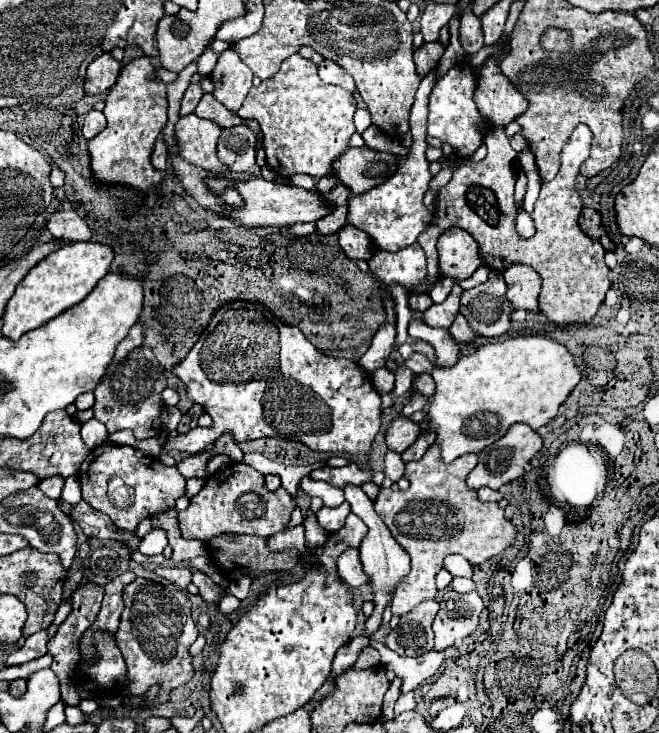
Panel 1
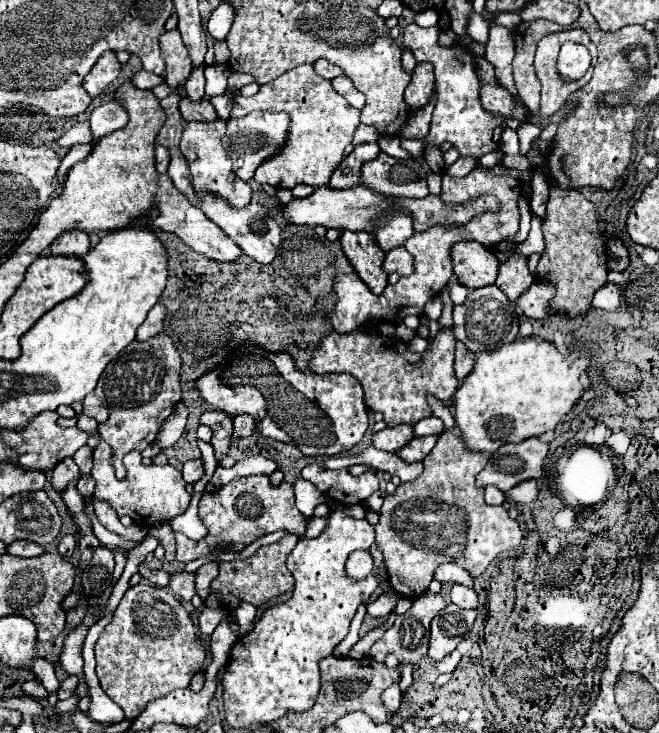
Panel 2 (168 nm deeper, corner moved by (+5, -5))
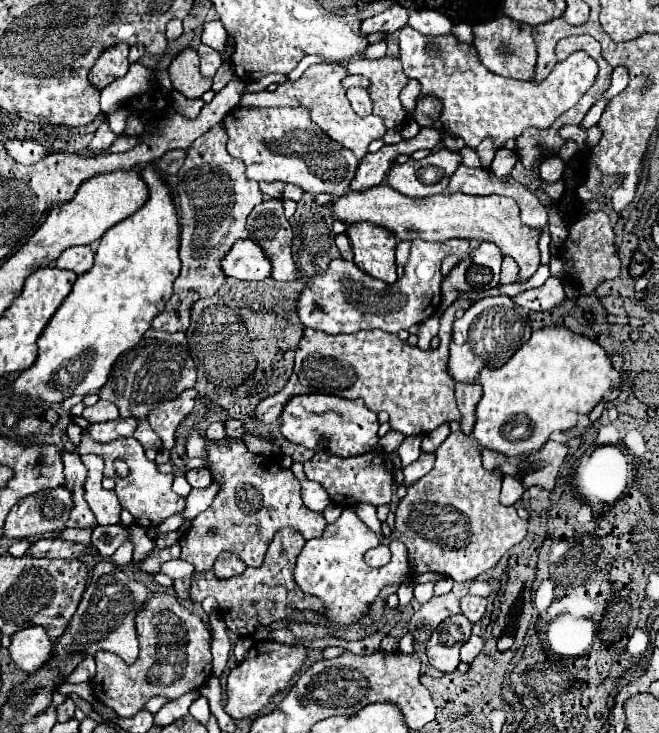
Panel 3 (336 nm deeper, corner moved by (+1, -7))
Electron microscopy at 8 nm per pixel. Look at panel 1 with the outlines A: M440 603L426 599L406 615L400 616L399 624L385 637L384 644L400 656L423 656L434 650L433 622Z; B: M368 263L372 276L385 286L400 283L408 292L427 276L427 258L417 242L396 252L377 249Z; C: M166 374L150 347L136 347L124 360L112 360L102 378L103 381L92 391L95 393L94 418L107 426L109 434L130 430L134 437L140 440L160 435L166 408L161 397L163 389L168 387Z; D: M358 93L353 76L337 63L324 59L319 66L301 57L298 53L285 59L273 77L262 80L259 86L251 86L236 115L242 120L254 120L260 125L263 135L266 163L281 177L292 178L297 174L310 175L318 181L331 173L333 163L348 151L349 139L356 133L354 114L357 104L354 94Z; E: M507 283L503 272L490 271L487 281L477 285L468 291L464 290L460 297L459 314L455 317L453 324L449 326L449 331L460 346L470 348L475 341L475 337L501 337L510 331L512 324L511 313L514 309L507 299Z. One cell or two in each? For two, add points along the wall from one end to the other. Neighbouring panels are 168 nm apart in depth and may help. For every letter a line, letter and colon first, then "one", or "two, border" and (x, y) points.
A: one
B: one
C: one
D: two, border (318, 66), (317, 74), (324, 82), (342, 86), (353, 94)
E: two, border (459, 314), (468, 325), (477, 335)

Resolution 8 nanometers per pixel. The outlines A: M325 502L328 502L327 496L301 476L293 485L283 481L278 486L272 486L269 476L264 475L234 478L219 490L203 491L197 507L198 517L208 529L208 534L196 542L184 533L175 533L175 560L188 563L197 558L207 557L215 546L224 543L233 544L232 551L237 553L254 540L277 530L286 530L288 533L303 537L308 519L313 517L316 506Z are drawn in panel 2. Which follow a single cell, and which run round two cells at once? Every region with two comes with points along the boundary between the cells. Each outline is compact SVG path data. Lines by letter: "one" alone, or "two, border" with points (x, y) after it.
A: two, border (293, 485), (295, 505), (307, 519)

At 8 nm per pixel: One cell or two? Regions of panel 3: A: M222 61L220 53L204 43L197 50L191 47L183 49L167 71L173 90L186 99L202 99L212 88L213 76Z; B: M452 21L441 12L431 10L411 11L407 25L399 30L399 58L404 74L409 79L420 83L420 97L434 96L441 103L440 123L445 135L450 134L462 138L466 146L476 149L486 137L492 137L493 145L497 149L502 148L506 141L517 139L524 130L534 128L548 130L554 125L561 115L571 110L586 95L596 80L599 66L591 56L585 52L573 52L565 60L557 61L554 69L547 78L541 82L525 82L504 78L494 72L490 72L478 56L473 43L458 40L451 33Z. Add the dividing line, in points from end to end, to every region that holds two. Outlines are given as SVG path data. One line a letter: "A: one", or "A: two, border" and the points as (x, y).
A: two, border (197, 50), (199, 70), (205, 76), (212, 78)
B: two, border (407, 25), (424, 34), (438, 35), (450, 33)

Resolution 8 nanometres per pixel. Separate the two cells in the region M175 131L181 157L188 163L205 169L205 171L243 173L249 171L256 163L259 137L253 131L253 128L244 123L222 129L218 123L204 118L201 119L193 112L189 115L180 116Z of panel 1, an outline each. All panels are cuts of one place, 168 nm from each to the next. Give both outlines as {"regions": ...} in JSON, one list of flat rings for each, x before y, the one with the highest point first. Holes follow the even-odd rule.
{"regions":[[[193,112,180,116,175,131,180,155,188,163,212,173,231,171,218,157,217,144,222,133,218,123,201,119]],[[244,123,222,129,217,144,218,157,231,172,249,171,256,163,259,137]]]}

